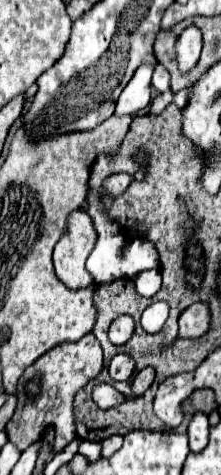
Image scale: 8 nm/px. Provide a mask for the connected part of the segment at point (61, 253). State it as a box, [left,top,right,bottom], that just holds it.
[53,210,97,290]

